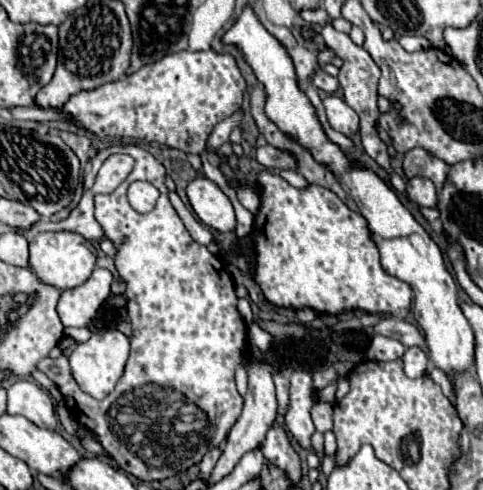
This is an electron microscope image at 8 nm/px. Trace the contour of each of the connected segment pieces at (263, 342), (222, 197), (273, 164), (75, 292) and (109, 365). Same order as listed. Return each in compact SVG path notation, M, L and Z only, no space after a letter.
M252 324L250 326L250 340L254 346L258 346L260 350L268 350L272 346L272 336L268 332L264 332L260 326Z
M196 178L188 184L186 192L192 210L206 226L224 228L222 224L234 224L234 206L216 182Z
M260 146L258 152L256 152L256 158L262 166L266 168L274 168L274 170L282 170L282 168L294 168L296 166L296 160L288 154L288 152L282 152L274 146Z
M94 268L86 284L64 290L58 302L58 314L64 326L86 326L93 320L102 302L110 296L112 274L106 268Z
M106 330L92 334L90 340L78 344L76 350L70 354L70 366L78 386L92 398L102 400L108 392L112 392L116 382L122 378L128 354L130 354L130 340L120 330Z

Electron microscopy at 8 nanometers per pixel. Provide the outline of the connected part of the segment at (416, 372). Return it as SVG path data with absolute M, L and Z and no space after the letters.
M408 348L402 356L402 362L404 362L404 372L408 378L418 378L424 374L426 370L426 364L428 364L428 356L420 350L420 348Z

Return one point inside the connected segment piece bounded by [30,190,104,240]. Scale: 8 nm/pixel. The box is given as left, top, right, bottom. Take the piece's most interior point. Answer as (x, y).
(81, 220)

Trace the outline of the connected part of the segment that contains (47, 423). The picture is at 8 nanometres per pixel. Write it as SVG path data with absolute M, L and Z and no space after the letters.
M16 380L8 388L8 414L20 414L48 430L54 430L58 424L50 394L32 380Z

